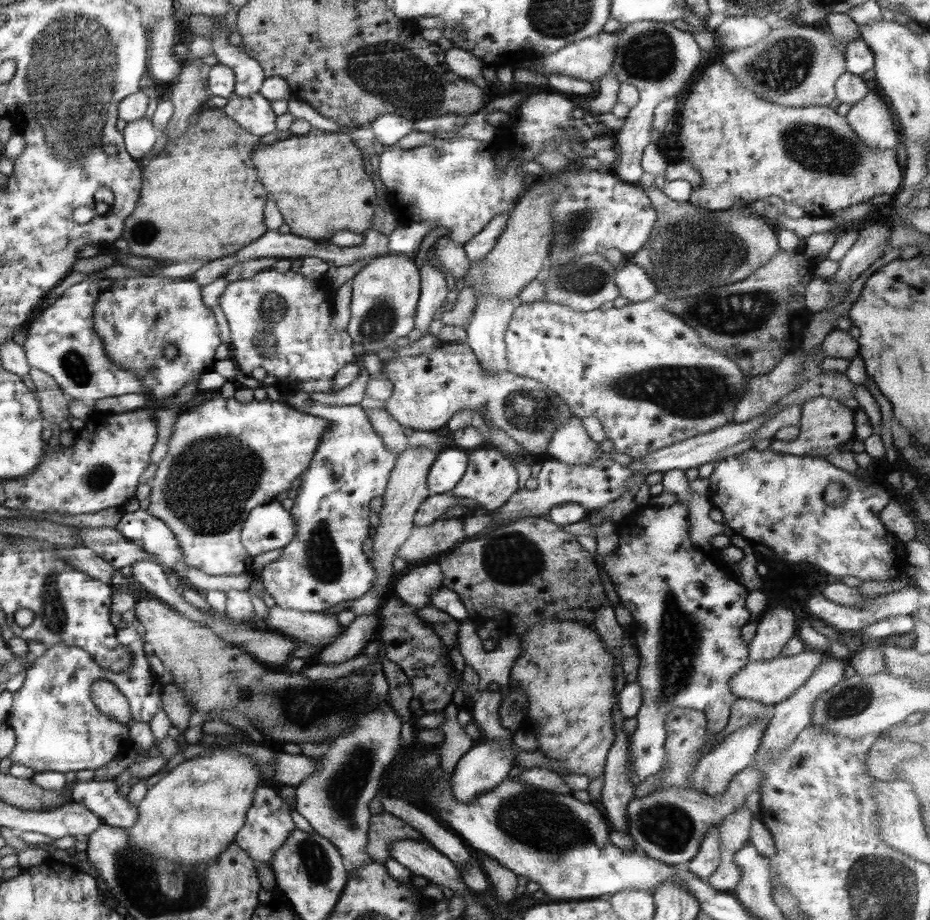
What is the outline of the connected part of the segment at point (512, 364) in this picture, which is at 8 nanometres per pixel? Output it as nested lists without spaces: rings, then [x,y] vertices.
[[[663,299],[632,303],[622,308],[612,307],[605,312],[600,309],[591,312],[576,312],[576,310],[566,305],[542,300],[531,304],[518,305],[508,324],[504,339],[507,346],[508,371],[518,376],[539,380],[539,383],[550,388],[552,392],[556,392],[579,419],[587,416],[597,416],[603,424],[607,439],[615,444],[614,452],[628,454],[628,456],[634,458],[646,456],[659,448],[672,446],[681,440],[724,426],[731,420],[736,405],[740,401],[742,389],[749,382],[749,376],[743,372],[734,360],[729,356],[716,352],[715,348],[706,346],[698,336],[698,332],[694,332],[694,328],[690,328],[690,325],[686,324],[684,320],[680,320],[675,314],[670,314],[663,305]]]

